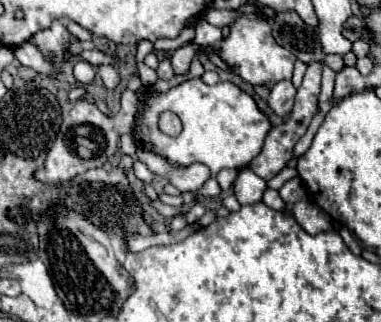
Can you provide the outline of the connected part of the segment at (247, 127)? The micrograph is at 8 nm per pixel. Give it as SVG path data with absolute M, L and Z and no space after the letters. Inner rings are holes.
M190 79L162 95L146 93L142 107L142 119L138 119L134 125L134 137L138 147L150 149L166 157L170 163L202 163L210 169L212 175L218 175L220 169L248 167L252 159L260 153L264 139L272 129L270 119L258 109L256 101L232 81L220 81L210 87L202 79ZM162 111L174 111L180 117L184 125L180 135L168 137L158 129L158 117Z

